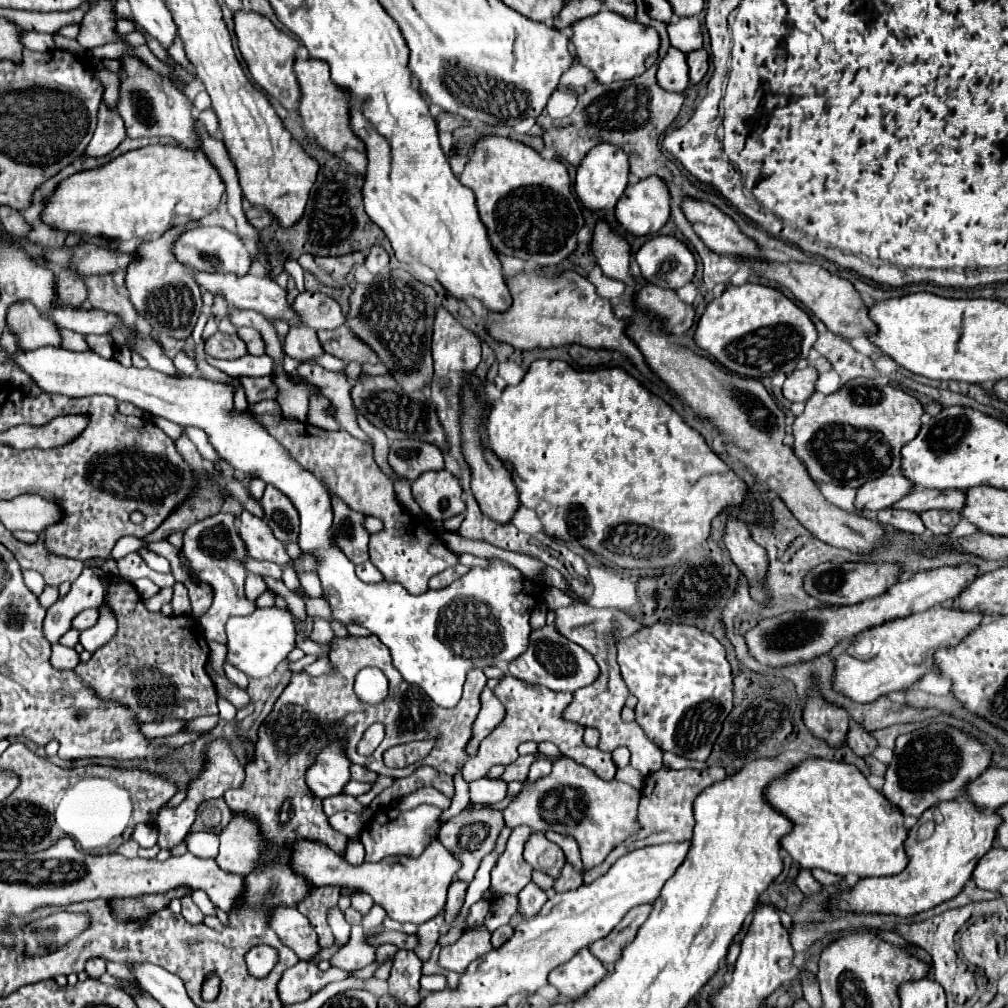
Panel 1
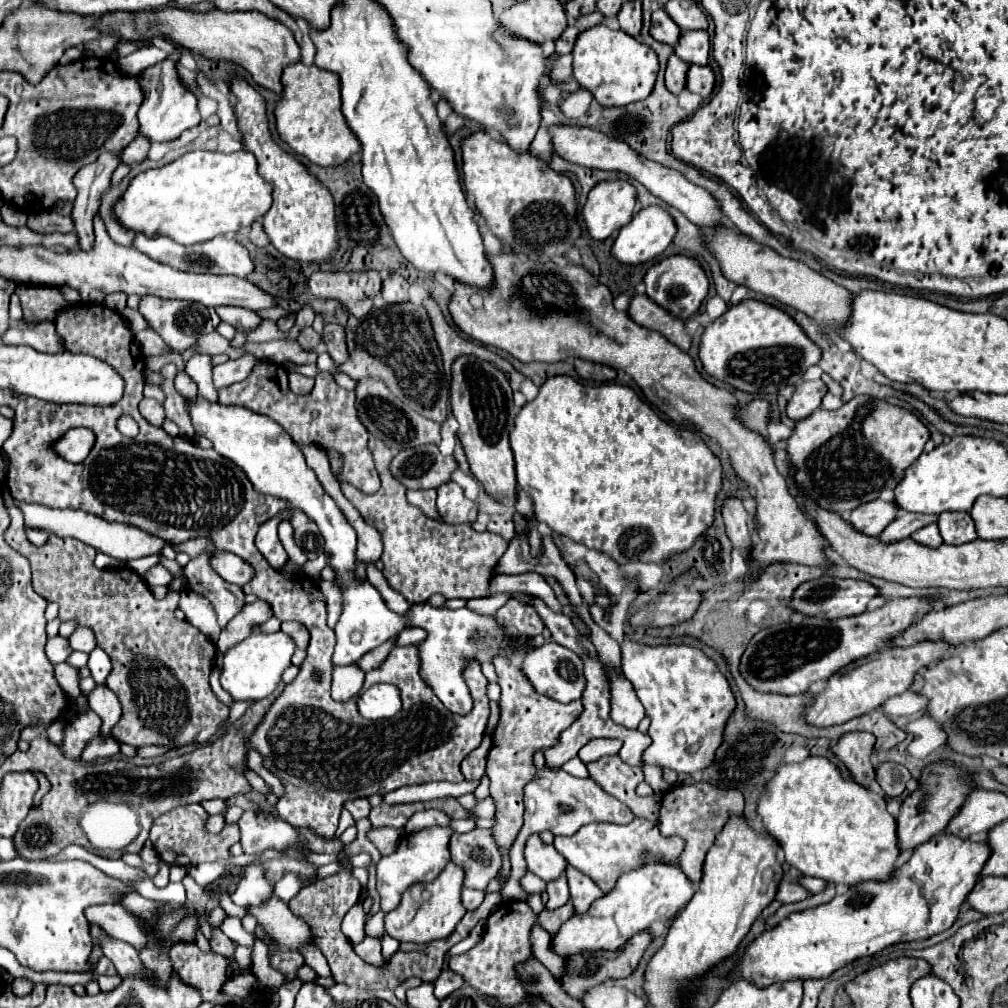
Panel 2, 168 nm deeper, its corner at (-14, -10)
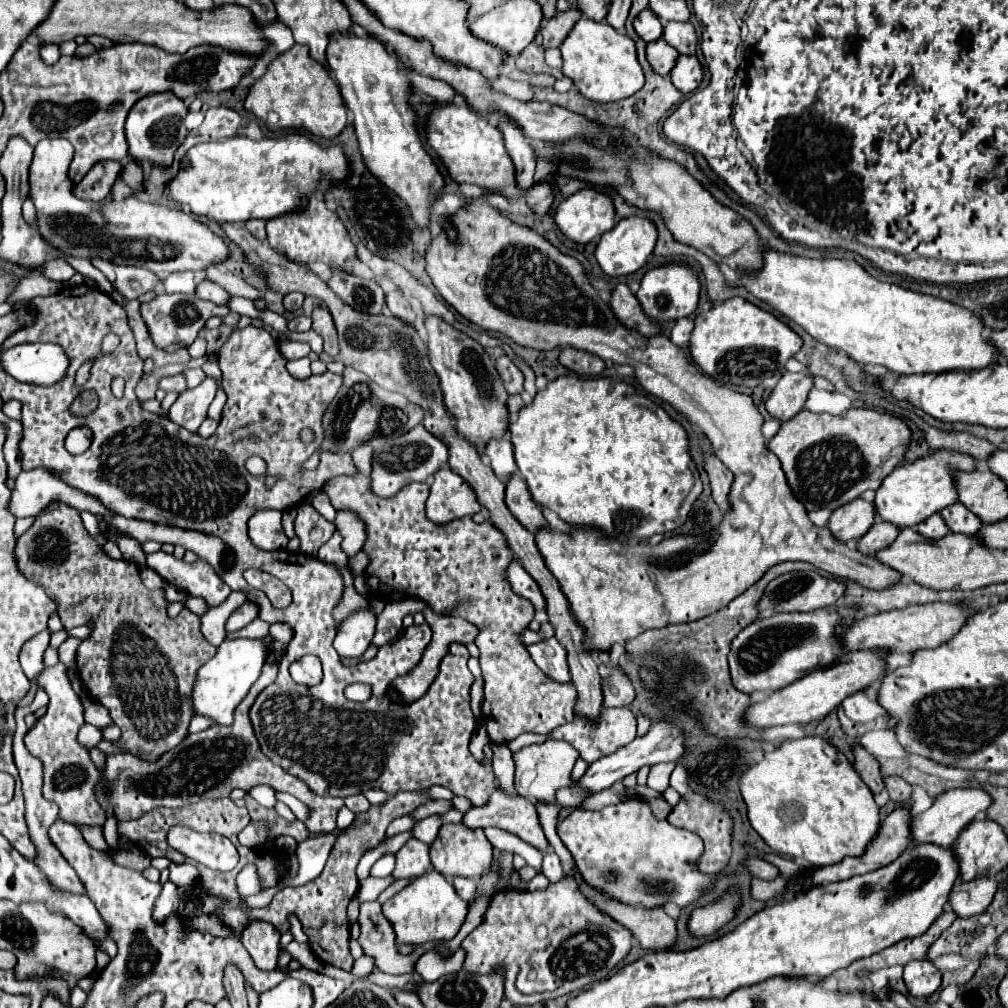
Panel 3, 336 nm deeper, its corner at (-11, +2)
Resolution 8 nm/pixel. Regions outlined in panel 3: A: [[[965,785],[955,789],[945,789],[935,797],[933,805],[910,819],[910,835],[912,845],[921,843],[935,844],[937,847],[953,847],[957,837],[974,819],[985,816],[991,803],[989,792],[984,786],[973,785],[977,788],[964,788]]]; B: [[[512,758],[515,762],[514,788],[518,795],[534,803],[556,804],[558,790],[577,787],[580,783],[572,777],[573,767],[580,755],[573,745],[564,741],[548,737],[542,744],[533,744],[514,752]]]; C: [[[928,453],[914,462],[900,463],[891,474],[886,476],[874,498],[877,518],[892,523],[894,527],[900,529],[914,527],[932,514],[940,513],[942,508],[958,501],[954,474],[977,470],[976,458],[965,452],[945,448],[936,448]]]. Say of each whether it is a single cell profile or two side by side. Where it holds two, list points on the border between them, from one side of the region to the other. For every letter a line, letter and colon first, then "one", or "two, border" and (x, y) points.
A: one
B: one
C: one

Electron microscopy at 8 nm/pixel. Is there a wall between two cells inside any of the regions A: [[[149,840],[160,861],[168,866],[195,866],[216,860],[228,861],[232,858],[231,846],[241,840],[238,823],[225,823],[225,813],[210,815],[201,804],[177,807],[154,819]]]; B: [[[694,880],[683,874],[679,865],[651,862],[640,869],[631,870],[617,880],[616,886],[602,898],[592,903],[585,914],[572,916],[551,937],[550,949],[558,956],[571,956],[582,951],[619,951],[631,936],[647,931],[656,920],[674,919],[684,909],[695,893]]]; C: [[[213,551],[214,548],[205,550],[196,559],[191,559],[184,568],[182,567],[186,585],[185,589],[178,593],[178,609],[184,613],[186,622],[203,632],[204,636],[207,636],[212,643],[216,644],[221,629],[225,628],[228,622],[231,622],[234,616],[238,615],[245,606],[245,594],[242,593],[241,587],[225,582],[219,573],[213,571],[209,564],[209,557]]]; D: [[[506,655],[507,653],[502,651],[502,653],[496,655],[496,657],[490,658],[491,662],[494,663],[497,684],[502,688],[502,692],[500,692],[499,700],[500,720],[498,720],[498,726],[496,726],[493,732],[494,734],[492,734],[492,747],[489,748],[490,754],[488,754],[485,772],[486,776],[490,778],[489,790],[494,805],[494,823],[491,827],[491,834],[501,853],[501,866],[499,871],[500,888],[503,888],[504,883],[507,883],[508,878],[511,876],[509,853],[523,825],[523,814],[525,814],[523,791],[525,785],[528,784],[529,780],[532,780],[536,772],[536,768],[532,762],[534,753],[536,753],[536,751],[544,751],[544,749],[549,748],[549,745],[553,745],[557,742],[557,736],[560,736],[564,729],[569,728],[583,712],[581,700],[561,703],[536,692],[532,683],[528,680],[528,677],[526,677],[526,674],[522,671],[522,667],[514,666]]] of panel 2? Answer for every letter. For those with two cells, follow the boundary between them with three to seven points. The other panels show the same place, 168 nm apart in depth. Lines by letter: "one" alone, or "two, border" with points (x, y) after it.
A: two, border (211, 815), (206, 820), (205, 826), (212, 833), (219, 831), (224, 822)
B: one
C: two, border (185, 589), (202, 595), (211, 604), (220, 629)
D: one

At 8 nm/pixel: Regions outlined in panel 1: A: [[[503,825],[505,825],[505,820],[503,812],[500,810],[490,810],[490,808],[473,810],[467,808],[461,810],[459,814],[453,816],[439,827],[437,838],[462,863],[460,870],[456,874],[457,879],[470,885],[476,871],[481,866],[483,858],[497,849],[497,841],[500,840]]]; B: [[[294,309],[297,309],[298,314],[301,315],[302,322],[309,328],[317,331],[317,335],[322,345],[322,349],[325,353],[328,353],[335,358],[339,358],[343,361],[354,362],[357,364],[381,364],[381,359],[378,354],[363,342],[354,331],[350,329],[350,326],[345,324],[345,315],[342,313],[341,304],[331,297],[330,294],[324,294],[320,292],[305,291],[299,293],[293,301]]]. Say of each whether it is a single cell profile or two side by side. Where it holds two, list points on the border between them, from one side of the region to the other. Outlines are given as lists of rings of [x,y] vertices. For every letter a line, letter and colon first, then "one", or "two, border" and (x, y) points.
A: one
B: two, border (344, 324), (332, 329), (323, 328), (317, 331)

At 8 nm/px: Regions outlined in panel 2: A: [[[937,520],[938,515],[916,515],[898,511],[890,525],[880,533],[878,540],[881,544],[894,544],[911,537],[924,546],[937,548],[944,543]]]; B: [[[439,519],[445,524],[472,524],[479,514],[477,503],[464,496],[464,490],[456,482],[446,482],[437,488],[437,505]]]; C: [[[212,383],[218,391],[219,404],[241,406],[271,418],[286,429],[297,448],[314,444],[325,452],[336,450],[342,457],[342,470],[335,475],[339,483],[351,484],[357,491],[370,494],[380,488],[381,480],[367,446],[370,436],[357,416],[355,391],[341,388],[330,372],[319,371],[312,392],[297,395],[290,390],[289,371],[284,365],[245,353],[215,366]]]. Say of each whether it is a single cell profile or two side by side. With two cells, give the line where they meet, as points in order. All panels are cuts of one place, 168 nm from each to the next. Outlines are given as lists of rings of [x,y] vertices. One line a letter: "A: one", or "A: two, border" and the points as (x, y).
A: two, border (936, 522), (932, 521), (920, 527), (910, 536)
B: one
C: two, border (259, 360), (244, 379), (218, 391)

